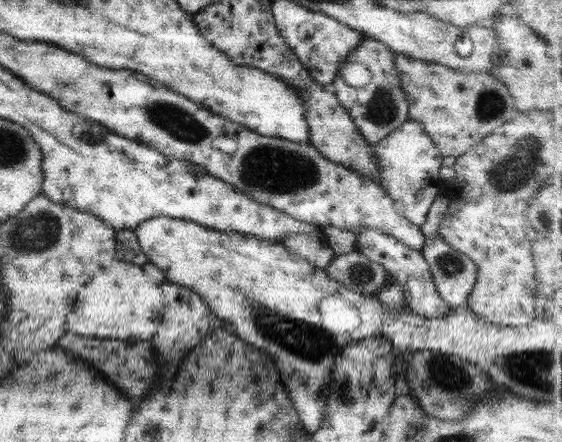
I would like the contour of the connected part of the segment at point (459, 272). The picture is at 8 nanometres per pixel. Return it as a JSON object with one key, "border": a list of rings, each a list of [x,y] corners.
{"border":[[[441,194],[434,197],[427,215],[425,215],[424,222],[418,228],[424,234],[424,244],[421,248],[421,255],[427,262],[429,268],[429,275],[431,281],[435,286],[436,292],[440,298],[451,308],[456,308],[465,304],[471,288],[476,281],[476,267],[475,264],[463,253],[449,249],[448,245],[439,237],[435,236],[436,225],[440,223],[447,211],[448,200]]]}

